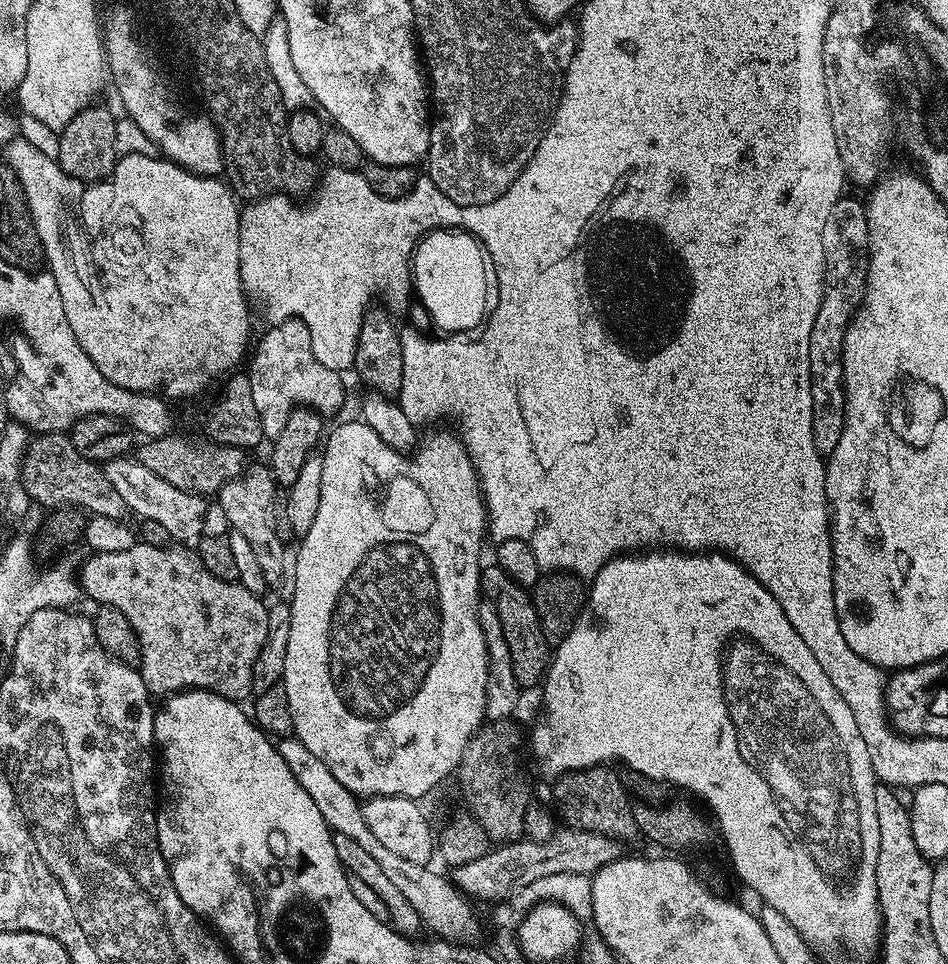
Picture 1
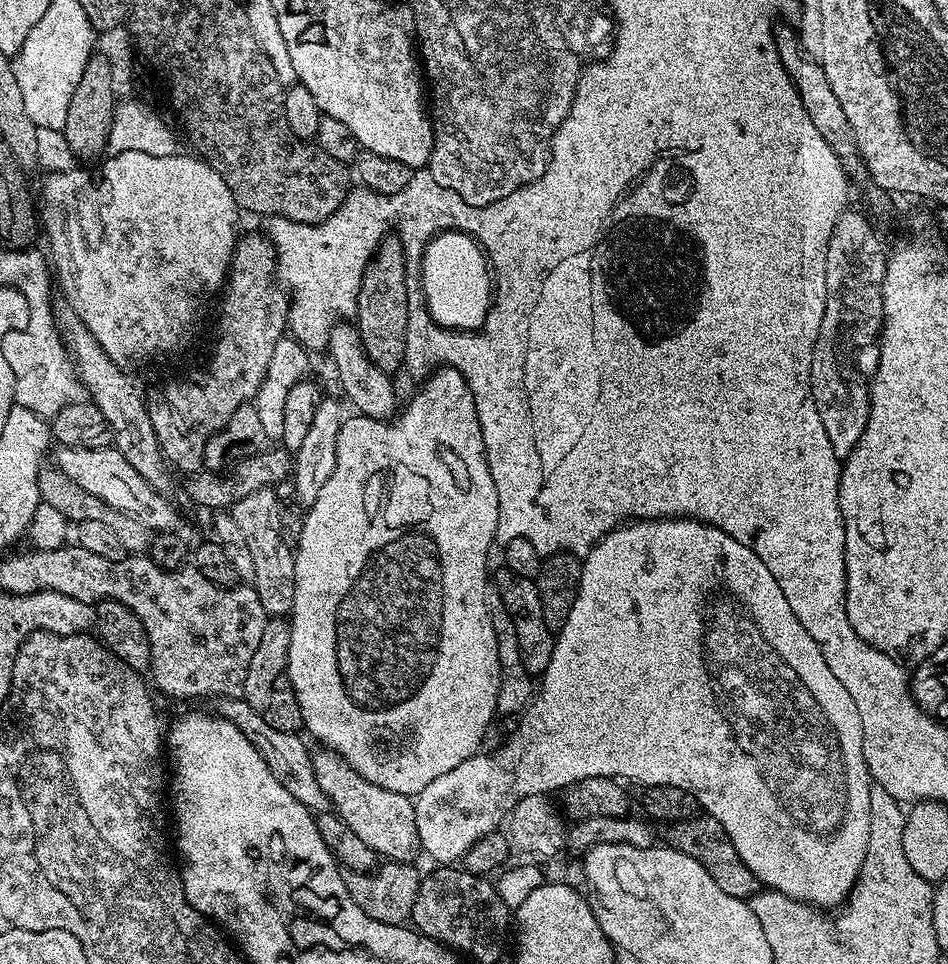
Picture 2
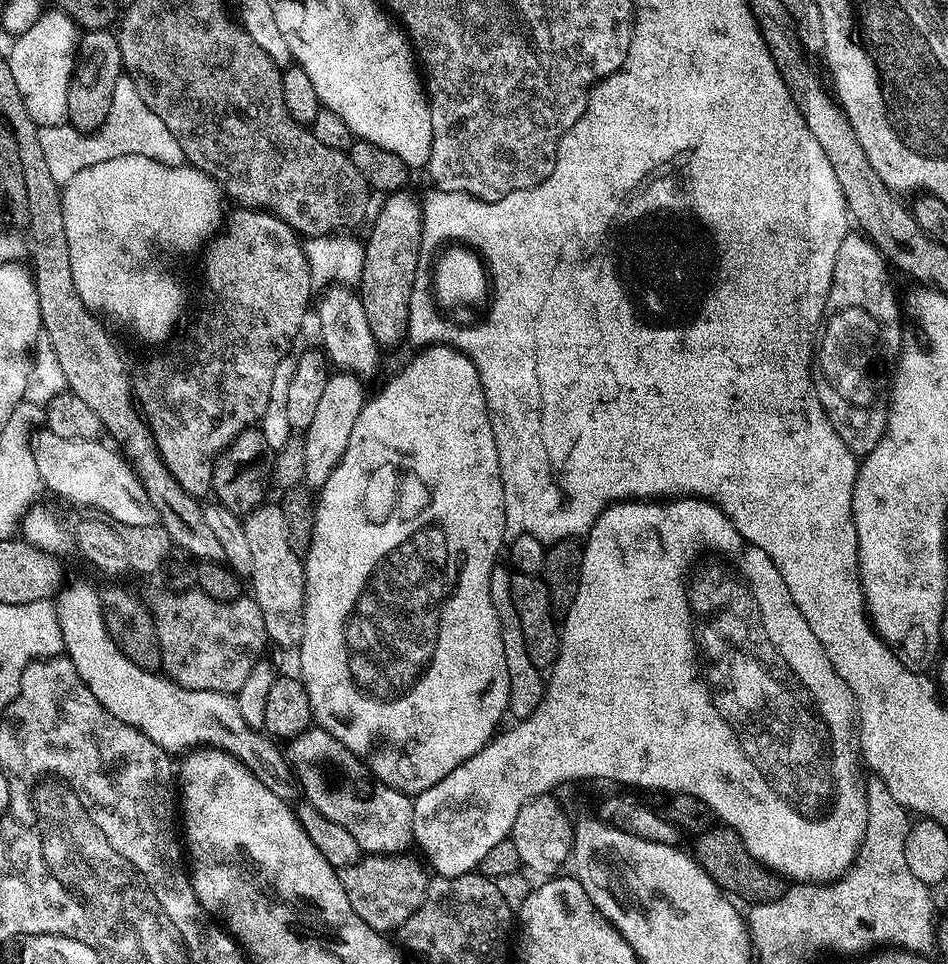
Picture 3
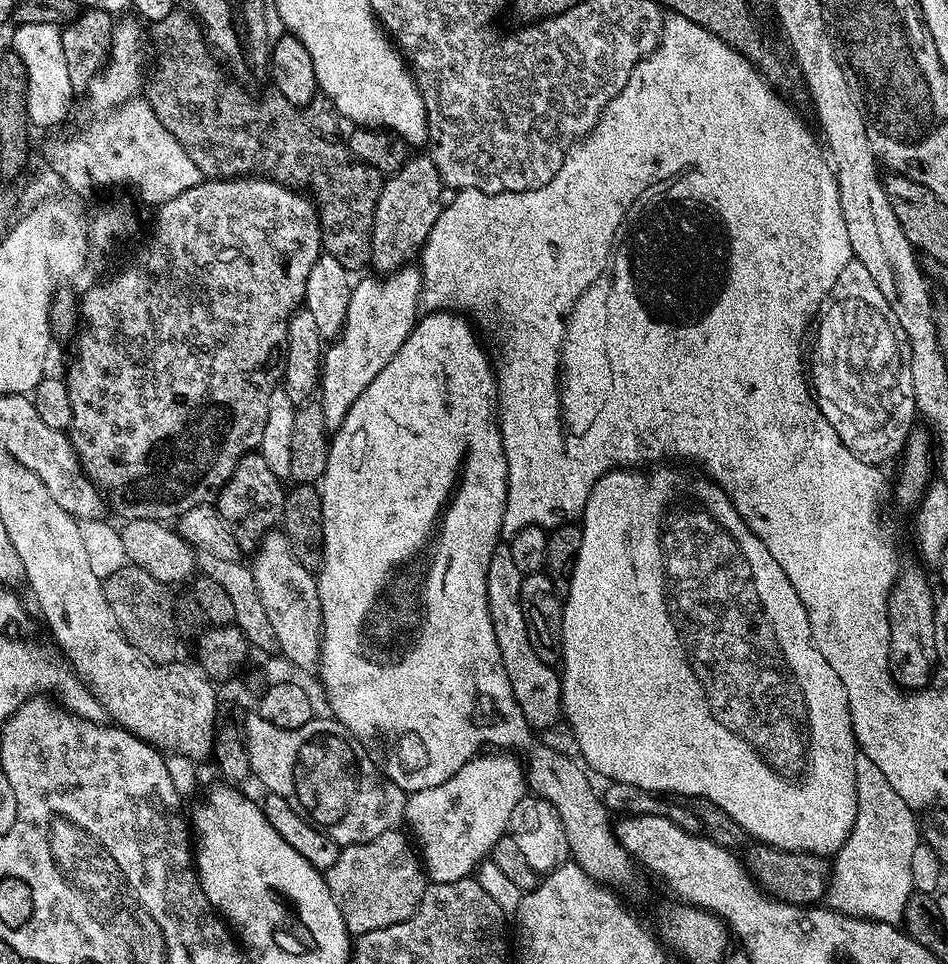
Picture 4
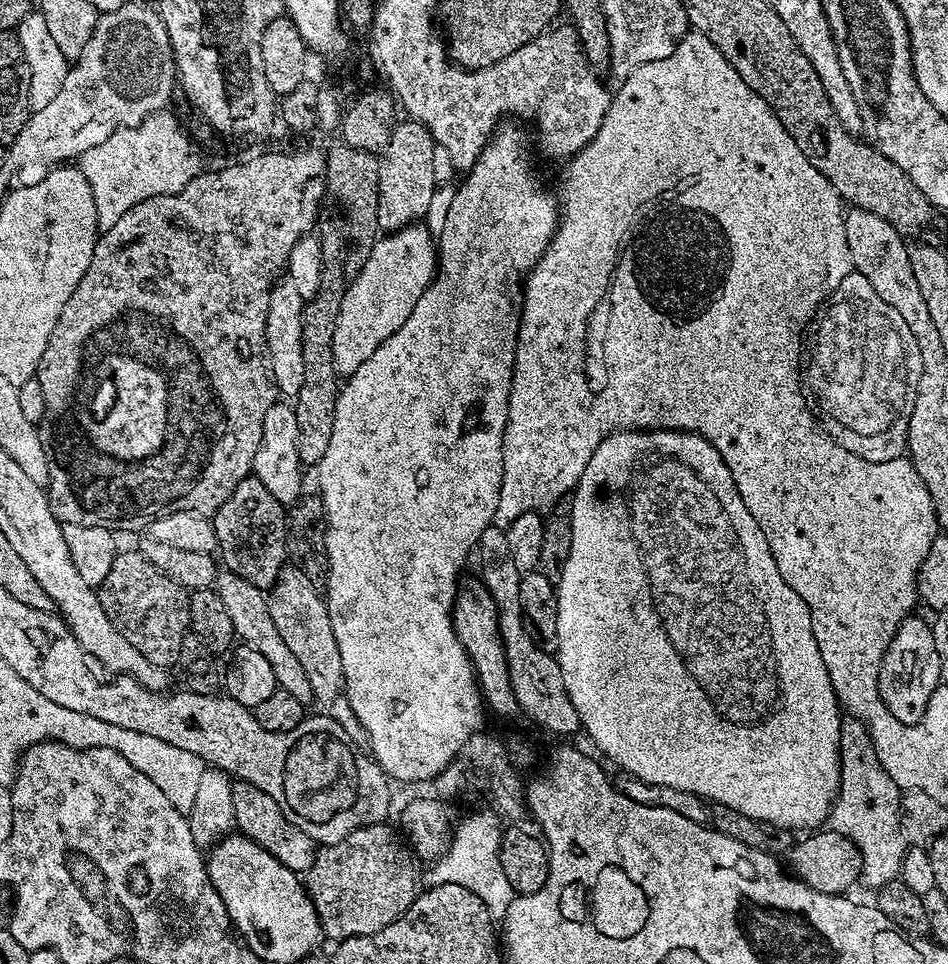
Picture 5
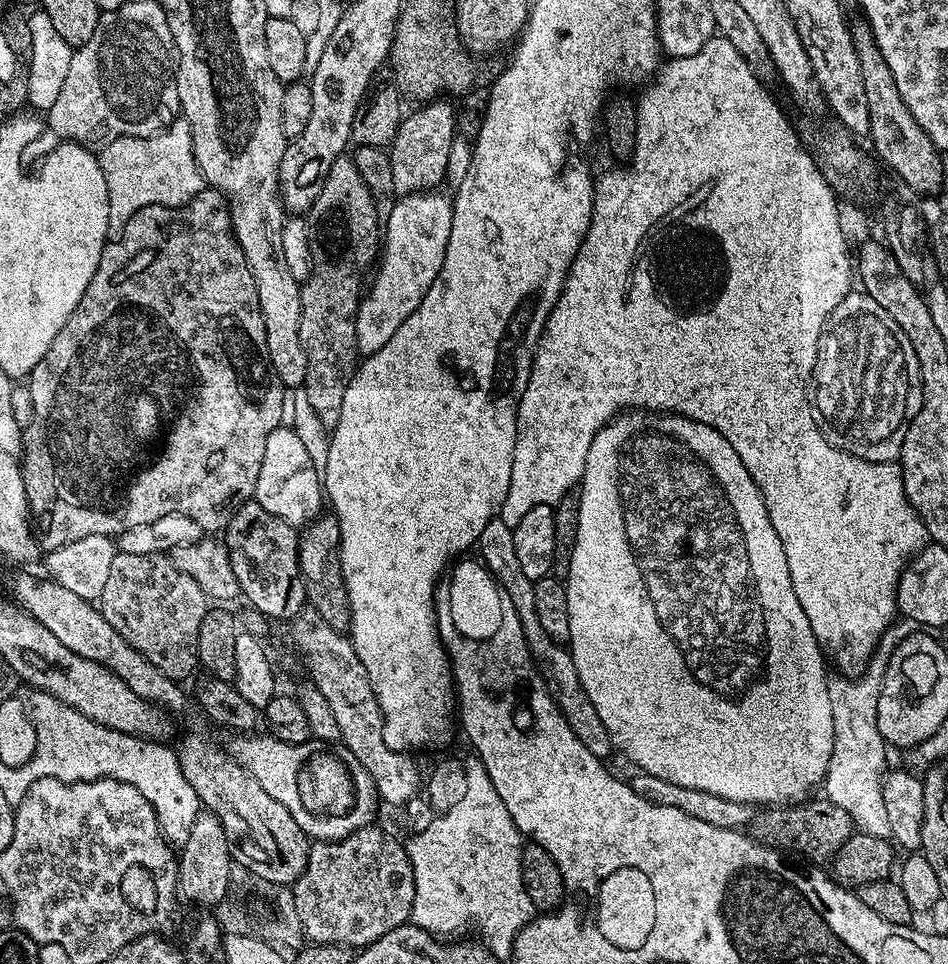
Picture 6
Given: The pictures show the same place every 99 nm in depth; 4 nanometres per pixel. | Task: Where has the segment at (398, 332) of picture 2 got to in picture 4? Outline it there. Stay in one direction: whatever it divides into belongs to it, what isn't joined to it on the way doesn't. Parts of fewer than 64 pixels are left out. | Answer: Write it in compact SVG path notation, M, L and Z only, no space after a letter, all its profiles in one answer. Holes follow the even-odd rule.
M427 154L409 155L406 163L381 183L372 223L371 267L377 268L377 273L397 272L398 269L411 265L415 256L421 255L430 230L440 216L440 188L442 189L440 175L432 157Z

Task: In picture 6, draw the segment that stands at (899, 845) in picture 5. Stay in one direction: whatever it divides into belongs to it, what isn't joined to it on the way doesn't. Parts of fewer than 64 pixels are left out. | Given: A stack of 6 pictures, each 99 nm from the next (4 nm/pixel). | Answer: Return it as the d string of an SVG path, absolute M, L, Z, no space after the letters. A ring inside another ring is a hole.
M897 619L876 643L863 672L851 678L844 674L836 674L828 682L830 715L834 720L834 750L830 754L822 792L830 803L842 806L842 810L850 814L853 825L859 831L871 836L888 838L892 834L890 818L886 814L886 802L882 802L882 786L886 775L884 763L888 760L889 749L876 725L878 694L882 690L886 666L894 650L907 636L915 636L917 632L918 626L912 620Z

